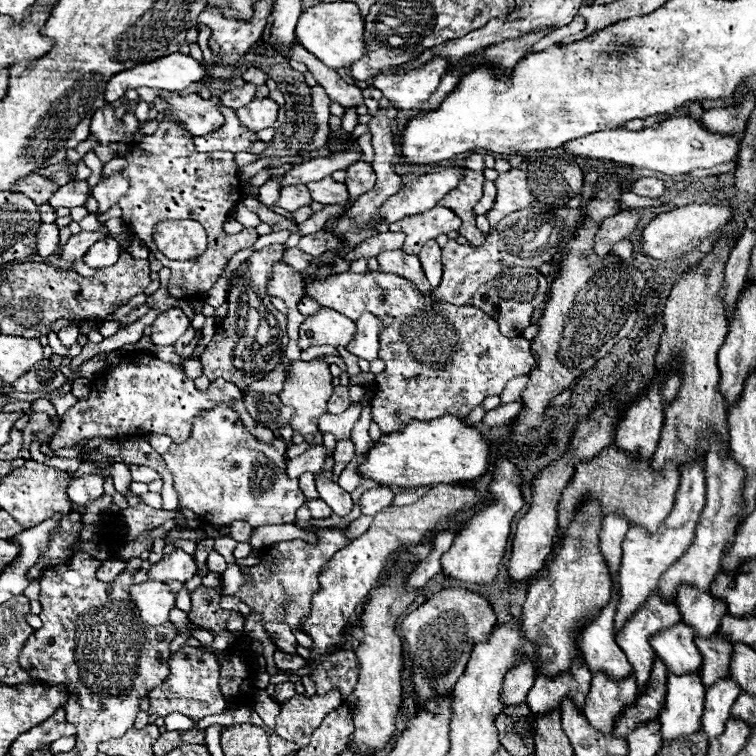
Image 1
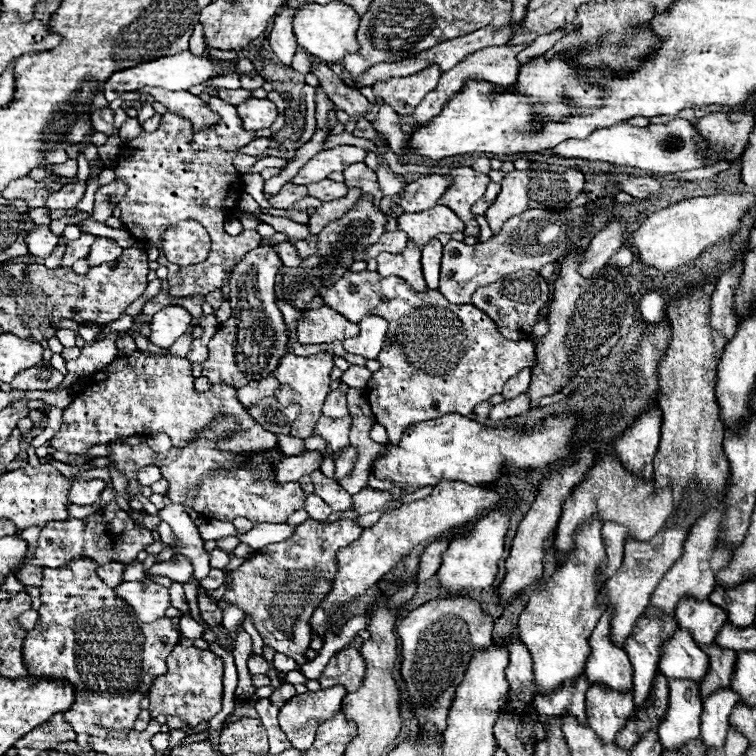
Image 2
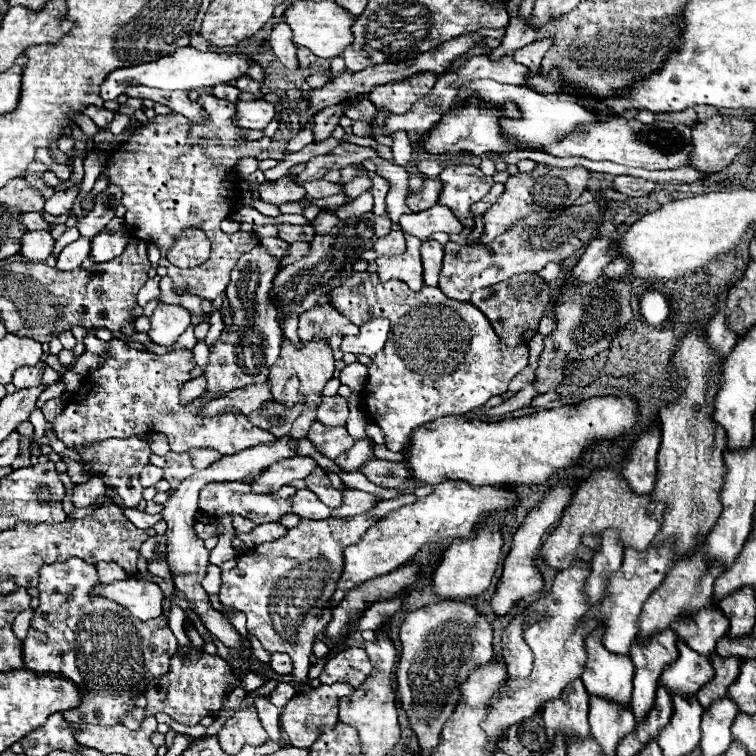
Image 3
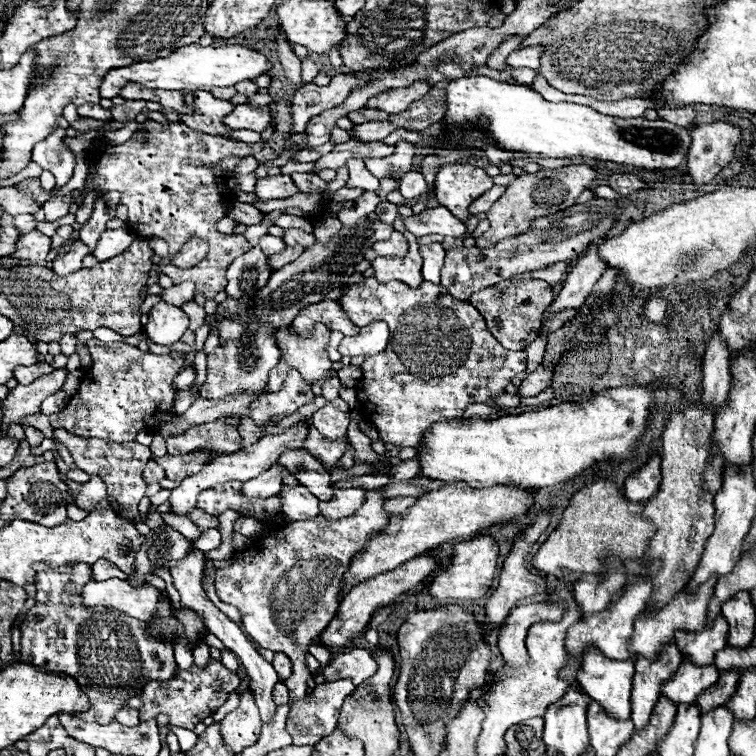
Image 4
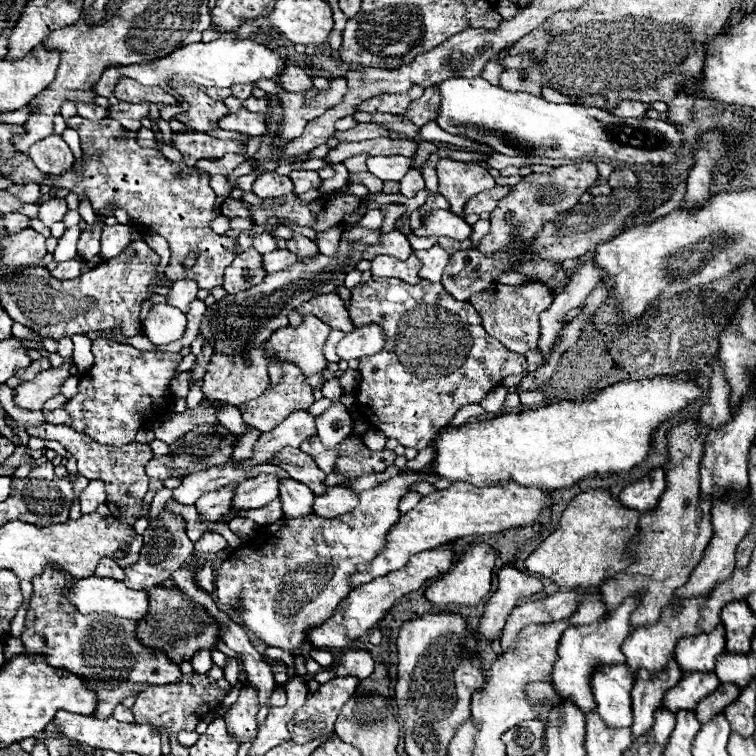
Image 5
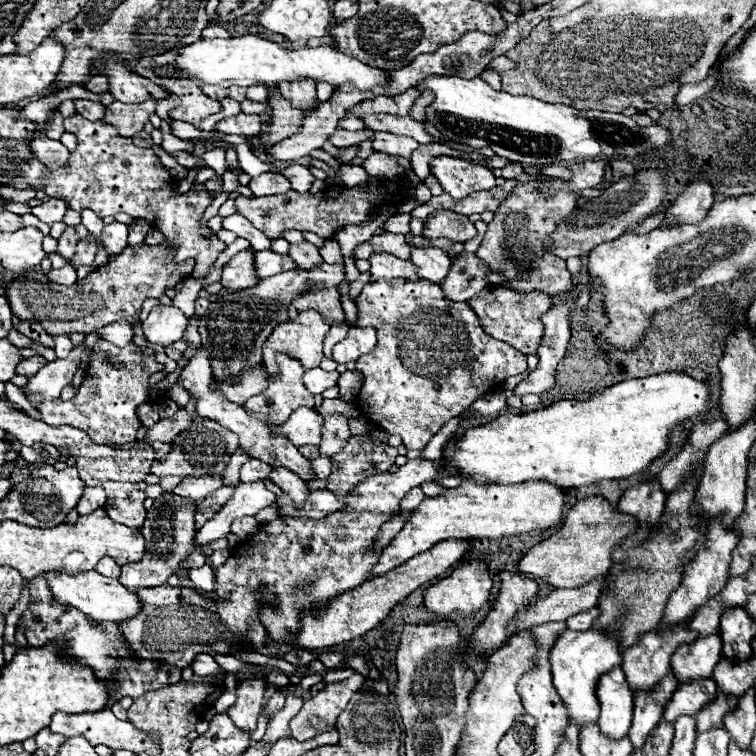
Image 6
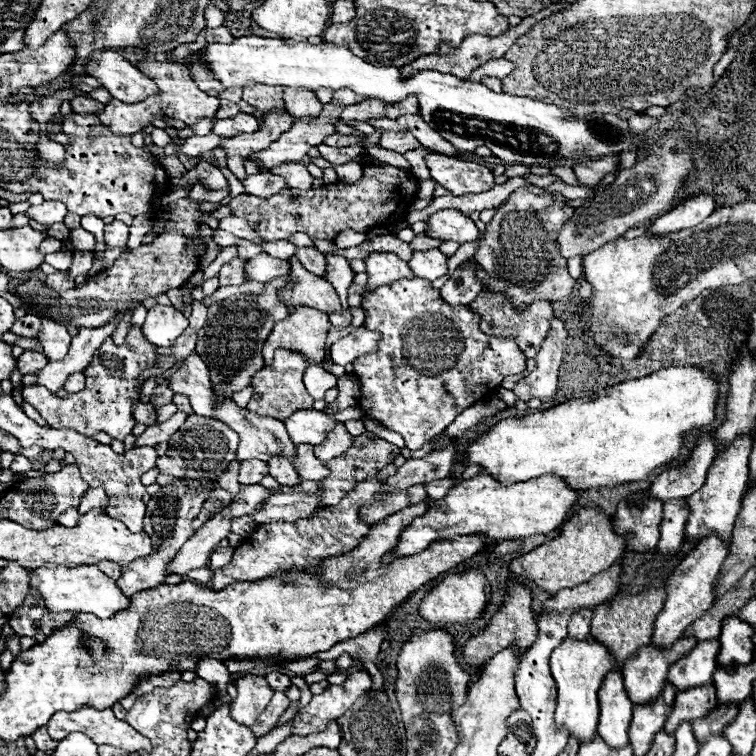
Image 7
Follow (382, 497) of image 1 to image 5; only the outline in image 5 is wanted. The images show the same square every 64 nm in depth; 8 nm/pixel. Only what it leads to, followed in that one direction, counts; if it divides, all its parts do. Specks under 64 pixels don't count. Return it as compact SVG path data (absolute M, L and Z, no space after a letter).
M332 486L326 494L316 496L314 514L320 518L338 518L340 514L348 514L358 504L358 492L350 488Z

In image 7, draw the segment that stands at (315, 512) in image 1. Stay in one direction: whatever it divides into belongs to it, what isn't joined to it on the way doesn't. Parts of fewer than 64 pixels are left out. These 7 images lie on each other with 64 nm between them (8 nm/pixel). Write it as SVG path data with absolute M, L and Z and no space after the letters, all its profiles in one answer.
M272 456L272 460L268 462L270 466L270 476L278 480L280 486L298 486L300 484L300 476L296 474L292 464L284 464L284 458Z

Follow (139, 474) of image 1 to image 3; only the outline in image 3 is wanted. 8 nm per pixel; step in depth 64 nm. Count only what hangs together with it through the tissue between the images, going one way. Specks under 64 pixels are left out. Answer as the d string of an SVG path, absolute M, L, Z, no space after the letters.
M148 464L148 466L144 466L144 468L142 468L140 482L142 482L142 486L144 486L144 488L148 488L148 486L154 486L158 480L162 480L162 470L160 470L158 466L152 466L152 464Z

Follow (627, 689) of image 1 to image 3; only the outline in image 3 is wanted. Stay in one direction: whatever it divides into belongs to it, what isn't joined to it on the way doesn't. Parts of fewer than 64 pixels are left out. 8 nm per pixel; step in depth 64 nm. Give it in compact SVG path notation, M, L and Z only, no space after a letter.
M590 694L588 720L592 736L598 740L606 754L612 754L616 750L616 744L636 726L634 714L628 706L596 698L596 694Z

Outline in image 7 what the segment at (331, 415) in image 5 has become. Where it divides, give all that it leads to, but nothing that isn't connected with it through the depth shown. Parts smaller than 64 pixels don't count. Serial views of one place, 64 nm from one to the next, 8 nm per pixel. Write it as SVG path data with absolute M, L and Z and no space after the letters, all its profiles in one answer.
M336 422L332 434L328 434L328 438L322 444L314 446L314 454L316 454L316 458L328 462L328 460L344 454L350 448L350 444L352 444L352 436L346 432L344 422Z

